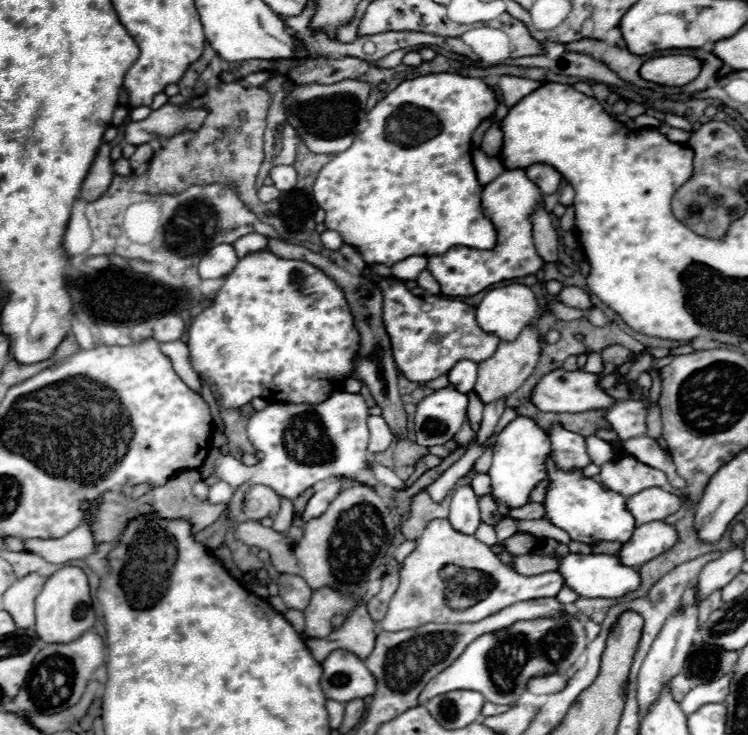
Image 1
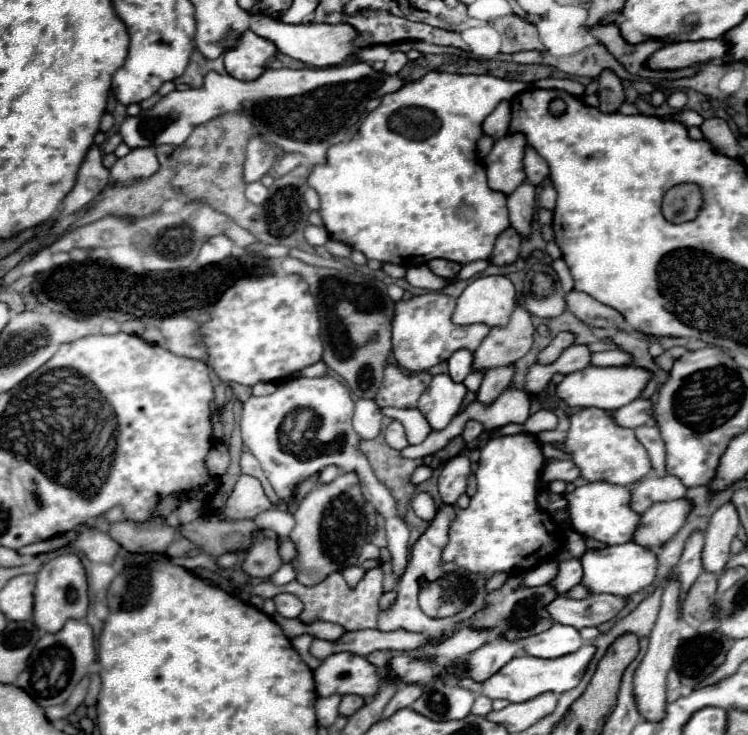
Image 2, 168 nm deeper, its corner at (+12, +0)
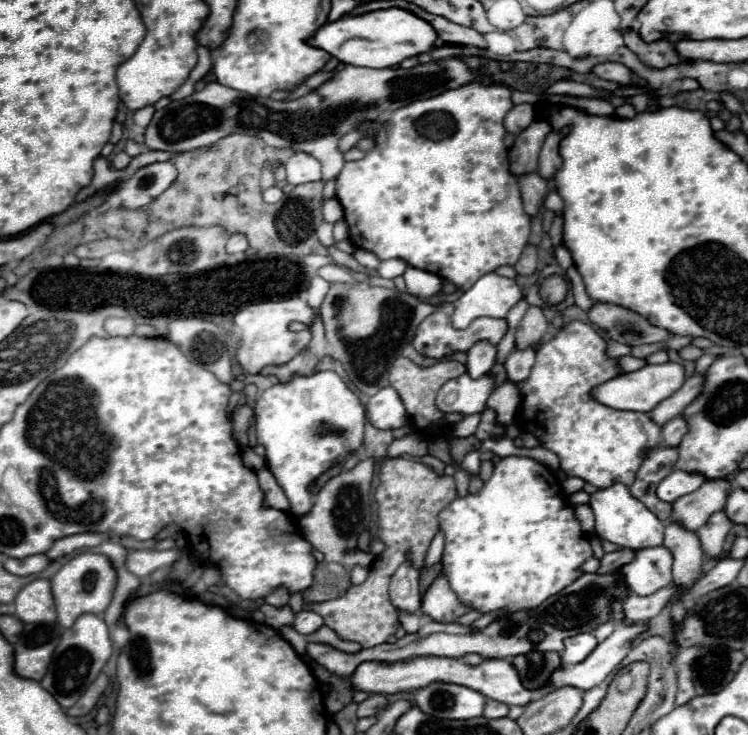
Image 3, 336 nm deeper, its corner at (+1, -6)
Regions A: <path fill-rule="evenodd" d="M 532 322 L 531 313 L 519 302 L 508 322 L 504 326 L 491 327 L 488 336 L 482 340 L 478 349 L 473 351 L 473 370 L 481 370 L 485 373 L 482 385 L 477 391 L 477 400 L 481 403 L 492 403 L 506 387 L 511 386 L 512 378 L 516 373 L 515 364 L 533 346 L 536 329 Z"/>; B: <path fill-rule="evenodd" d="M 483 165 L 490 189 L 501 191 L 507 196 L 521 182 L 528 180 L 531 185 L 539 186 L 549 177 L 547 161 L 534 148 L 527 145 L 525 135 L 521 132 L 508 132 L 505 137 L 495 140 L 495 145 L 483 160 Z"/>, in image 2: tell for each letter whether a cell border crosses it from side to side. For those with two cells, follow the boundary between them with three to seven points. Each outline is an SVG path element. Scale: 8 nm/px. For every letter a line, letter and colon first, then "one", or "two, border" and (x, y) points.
A: two, border (514, 364), (494, 365), (484, 372)
B: two, border (527, 145), (524, 148), (522, 159), (523, 171), (527, 179)

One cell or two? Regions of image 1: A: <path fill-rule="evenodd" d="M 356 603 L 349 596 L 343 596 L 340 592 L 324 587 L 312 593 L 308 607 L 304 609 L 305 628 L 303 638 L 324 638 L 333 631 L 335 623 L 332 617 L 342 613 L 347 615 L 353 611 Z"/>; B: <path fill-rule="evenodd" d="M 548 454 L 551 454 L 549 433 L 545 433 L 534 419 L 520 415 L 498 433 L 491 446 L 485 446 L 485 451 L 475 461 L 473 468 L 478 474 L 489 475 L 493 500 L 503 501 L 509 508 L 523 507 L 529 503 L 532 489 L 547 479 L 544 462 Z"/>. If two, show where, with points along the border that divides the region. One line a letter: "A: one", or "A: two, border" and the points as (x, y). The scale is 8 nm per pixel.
A: one
B: two, border (491, 446), (492, 457), (487, 474)

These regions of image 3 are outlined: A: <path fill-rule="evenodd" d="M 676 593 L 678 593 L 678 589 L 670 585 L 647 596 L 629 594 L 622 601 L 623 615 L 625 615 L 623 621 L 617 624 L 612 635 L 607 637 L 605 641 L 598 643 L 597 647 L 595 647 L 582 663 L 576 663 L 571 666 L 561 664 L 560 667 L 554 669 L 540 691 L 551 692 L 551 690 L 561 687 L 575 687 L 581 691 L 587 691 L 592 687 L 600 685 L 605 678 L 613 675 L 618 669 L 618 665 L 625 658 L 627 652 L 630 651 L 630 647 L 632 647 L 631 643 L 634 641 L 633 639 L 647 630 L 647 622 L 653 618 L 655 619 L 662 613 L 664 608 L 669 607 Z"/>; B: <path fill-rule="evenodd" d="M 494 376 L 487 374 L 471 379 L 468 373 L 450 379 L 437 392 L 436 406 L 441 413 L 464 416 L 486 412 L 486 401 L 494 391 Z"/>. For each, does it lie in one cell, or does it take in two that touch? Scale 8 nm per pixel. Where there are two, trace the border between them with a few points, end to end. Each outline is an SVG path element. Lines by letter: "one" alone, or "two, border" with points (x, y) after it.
A: two, border (619, 623), (624, 625), (645, 624)
B: one

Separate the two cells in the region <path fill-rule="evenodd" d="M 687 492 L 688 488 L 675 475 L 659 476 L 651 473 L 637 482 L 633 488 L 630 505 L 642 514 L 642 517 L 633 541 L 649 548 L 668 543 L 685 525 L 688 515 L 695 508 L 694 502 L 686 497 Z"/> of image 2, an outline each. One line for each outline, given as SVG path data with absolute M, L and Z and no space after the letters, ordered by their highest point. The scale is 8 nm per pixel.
M651 473L634 485L630 505L642 514L656 502L682 498L687 492L688 488L675 475L659 476Z
M686 496L654 503L642 513L633 541L649 548L668 543L685 525L694 508L694 502Z

